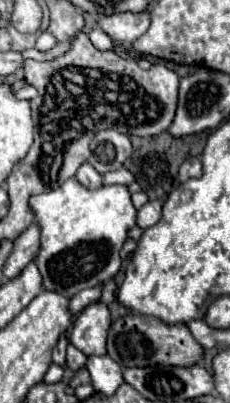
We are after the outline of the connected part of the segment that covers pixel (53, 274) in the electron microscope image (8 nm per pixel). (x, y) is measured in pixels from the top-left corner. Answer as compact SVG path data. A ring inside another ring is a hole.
M74 178L66 180L60 188L30 198L30 208L40 226L40 252L36 256L36 266L42 274L42 288L62 294L66 290L66 274L76 274L76 284L80 288L92 288L96 282L106 282L120 270L120 248L128 238L128 230L136 224L136 208L132 206L130 192L126 186L102 186L98 190L82 188Z

